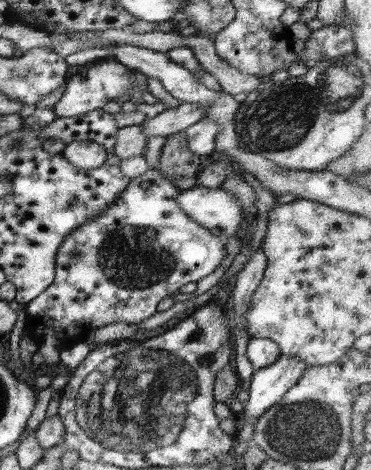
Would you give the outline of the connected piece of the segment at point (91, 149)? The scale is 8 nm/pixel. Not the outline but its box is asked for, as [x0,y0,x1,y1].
[61,140,107,171]

